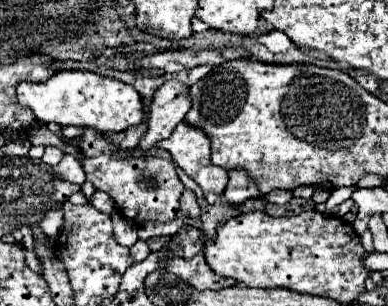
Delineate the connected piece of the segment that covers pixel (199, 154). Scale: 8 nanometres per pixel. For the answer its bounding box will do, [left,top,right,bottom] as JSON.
[156,123,228,203]

